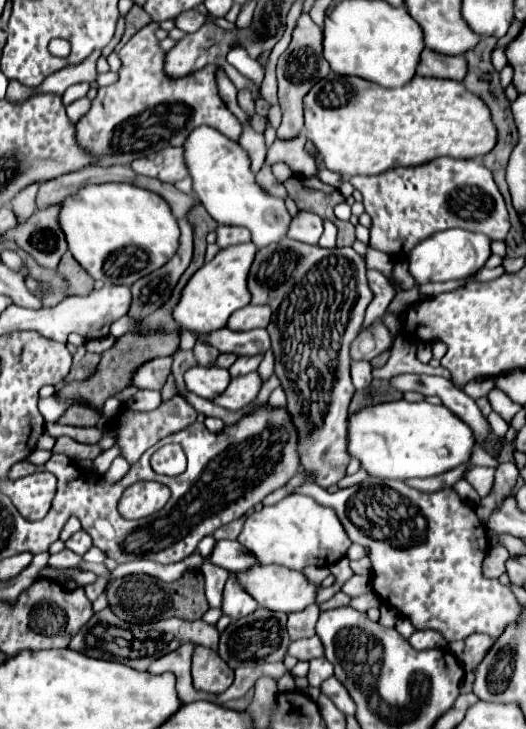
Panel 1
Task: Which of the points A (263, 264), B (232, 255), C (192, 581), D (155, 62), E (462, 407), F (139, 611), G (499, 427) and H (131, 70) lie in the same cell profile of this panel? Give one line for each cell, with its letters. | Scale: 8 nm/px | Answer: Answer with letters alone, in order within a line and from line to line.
A
B
C F
D H
E
G

